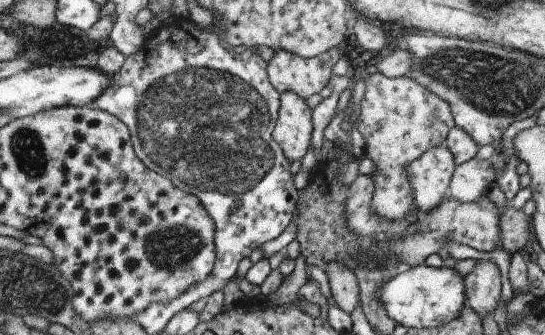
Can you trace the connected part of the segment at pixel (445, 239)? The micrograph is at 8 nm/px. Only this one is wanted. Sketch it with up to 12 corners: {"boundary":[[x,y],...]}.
{"boundary":[[487,193],[443,199],[399,247],[413,269],[447,245],[493,251],[499,209]]}

